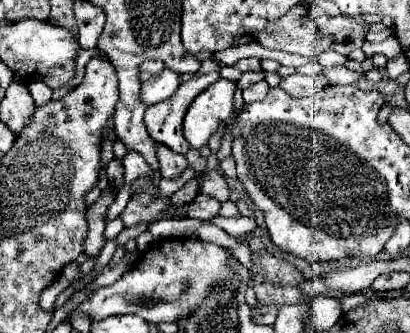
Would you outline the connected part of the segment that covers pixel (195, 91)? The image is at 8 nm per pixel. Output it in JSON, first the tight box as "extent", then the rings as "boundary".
{"extent":[144,58,220,154],"boundary":[[[214,58],[204,60],[204,62],[202,62],[202,68],[194,74],[194,78],[188,80],[188,82],[182,82],[182,84],[178,86],[178,90],[176,90],[168,100],[156,102],[156,104],[152,104],[152,106],[146,108],[144,122],[146,122],[148,134],[150,134],[158,144],[164,144],[164,146],[168,146],[170,150],[174,150],[174,152],[178,152],[178,154],[186,154],[186,152],[190,150],[190,144],[188,144],[188,142],[184,140],[184,136],[182,136],[182,118],[184,118],[184,112],[188,110],[188,106],[192,104],[192,100],[194,100],[204,88],[208,88],[212,82],[216,82],[216,78],[220,78],[218,70],[220,70],[220,64],[216,64]]]}

